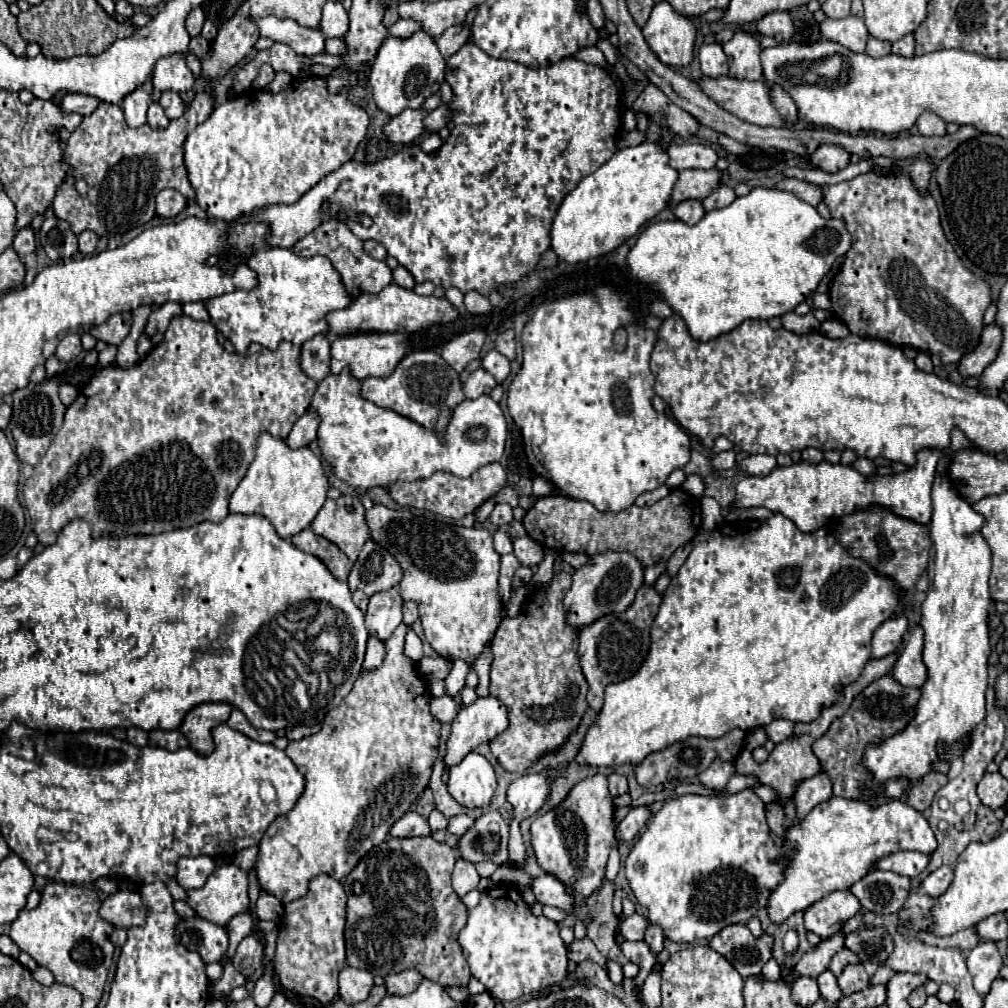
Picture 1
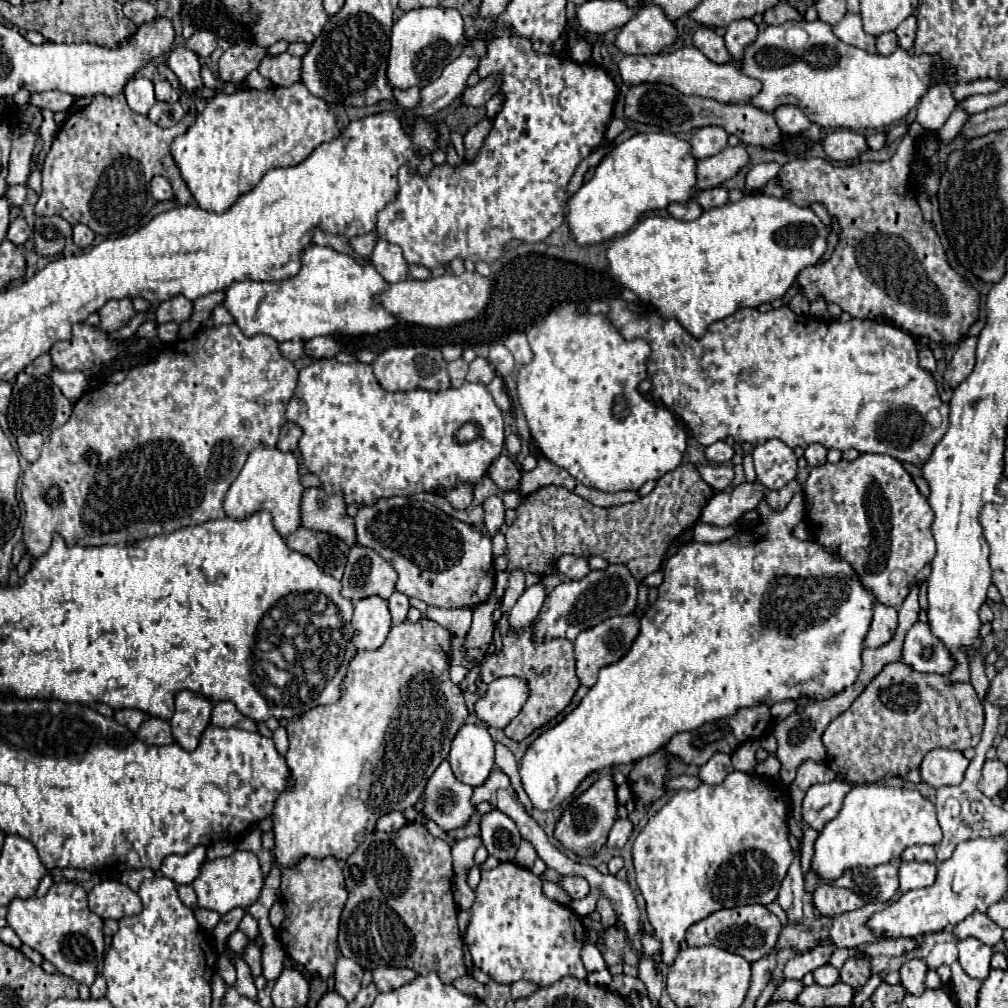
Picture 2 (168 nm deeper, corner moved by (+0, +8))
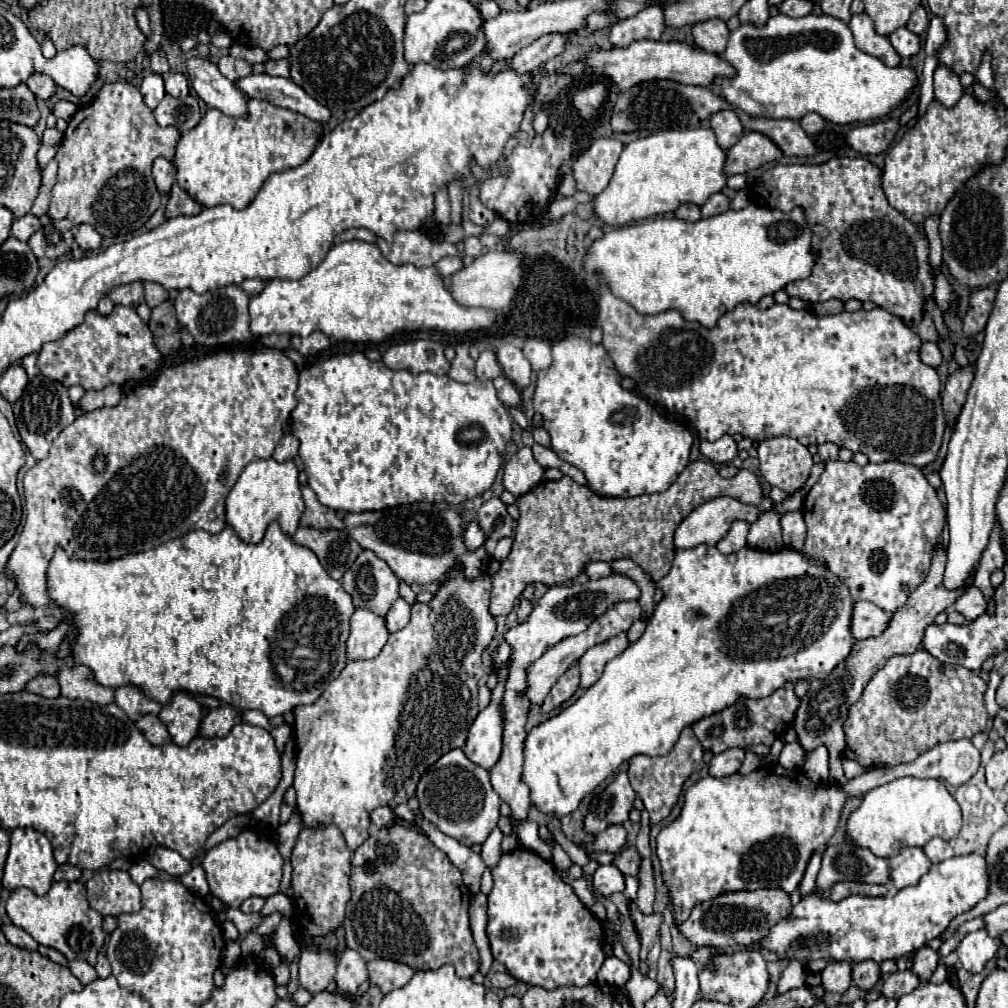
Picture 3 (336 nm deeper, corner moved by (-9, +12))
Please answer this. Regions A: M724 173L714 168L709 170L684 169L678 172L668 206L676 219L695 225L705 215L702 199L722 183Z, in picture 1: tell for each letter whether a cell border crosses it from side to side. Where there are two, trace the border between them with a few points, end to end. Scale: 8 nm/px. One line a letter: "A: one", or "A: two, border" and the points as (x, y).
A: two, border (701, 201), (687, 199), (677, 202), (671, 207)

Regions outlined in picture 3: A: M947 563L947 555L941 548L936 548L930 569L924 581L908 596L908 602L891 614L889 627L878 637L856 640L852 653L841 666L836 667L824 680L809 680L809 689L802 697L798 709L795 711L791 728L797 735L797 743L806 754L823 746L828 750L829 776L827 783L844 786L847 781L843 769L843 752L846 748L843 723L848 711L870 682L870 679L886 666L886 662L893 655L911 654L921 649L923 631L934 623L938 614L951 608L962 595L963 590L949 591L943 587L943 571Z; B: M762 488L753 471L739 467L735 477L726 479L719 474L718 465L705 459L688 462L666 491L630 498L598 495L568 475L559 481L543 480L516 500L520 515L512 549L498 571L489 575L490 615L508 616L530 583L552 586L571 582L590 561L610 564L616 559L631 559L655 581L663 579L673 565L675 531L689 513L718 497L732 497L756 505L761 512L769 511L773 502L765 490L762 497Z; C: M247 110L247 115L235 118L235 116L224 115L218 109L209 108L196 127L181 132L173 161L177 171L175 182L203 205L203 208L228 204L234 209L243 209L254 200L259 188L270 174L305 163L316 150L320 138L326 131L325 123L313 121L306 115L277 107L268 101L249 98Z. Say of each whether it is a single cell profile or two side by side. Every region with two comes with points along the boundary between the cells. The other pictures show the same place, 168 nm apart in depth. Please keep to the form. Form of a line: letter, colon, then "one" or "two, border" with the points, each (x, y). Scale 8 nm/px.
A: one
B: one
C: one

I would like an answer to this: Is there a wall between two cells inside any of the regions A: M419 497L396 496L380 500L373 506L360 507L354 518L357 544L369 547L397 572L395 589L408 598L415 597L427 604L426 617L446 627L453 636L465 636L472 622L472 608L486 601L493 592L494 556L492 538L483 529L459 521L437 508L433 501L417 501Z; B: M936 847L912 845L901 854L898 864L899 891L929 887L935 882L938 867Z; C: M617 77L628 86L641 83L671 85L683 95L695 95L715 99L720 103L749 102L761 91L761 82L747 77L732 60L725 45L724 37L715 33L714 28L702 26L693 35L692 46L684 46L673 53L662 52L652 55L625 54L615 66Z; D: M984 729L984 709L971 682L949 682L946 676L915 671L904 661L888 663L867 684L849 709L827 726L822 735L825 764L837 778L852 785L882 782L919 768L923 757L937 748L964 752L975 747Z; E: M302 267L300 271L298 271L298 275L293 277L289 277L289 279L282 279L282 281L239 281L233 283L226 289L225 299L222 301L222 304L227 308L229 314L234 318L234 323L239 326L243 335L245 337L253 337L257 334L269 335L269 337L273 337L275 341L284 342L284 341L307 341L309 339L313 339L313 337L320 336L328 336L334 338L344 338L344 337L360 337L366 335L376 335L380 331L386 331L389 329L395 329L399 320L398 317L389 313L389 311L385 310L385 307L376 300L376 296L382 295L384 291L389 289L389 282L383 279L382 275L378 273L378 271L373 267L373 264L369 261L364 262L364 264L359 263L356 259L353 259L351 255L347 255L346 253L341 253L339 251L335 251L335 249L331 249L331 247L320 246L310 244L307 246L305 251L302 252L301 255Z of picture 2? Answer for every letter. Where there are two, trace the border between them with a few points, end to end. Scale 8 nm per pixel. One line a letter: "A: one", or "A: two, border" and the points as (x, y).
A: two, border (428, 606), (434, 605), (444, 608), (468, 606), (471, 608)
B: two, border (900, 860), (917, 860), (937, 864)
C: two, border (692, 46), (696, 46), (714, 62), (724, 63), (732, 61)
D: one
E: one

